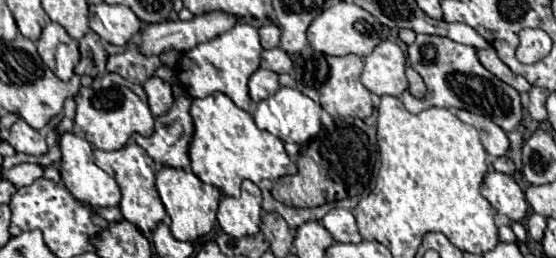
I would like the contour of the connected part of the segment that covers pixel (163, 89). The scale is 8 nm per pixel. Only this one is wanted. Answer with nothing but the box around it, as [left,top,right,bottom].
[143,77,173,117]

